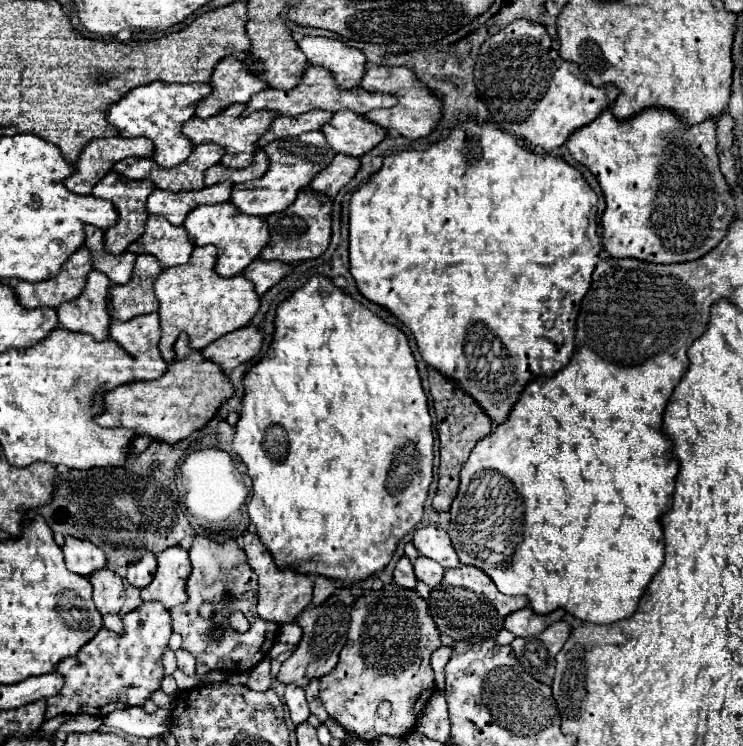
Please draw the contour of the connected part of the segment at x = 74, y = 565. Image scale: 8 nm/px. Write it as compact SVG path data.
M66 538L62 550L64 550L64 556L66 556L66 568L74 574L90 576L92 572L106 566L104 552L88 540Z

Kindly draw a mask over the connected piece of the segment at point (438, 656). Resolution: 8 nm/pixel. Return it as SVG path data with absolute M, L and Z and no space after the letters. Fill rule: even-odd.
M438 648L434 654L432 654L432 670L434 670L434 682L436 682L436 688L438 690L444 690L444 666L450 658L450 648Z

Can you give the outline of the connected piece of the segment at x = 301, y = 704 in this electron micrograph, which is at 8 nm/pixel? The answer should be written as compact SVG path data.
M288 684L284 698L286 698L286 706L290 710L292 722L296 726L302 724L302 722L306 722L308 716L310 716L310 710L308 710L308 704L306 704L306 698L304 698L304 690L296 688L294 684Z

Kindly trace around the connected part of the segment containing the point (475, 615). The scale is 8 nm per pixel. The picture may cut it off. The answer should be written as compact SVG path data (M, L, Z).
M458 566L446 570L442 582L430 592L428 600L428 610L438 630L452 640L468 640L472 644L496 638L498 630L502 630L504 618L524 606L528 606L528 598L500 594L496 584L474 566Z

